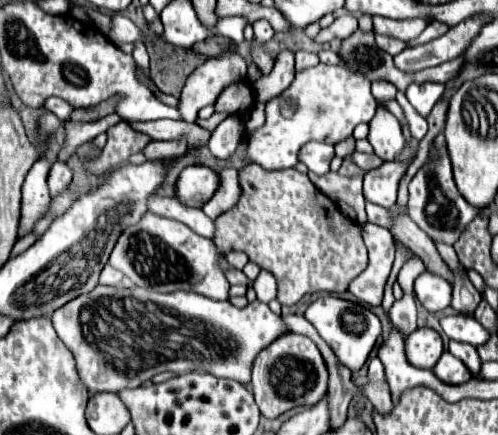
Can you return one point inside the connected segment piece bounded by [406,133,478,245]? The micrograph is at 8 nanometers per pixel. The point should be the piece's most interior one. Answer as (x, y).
(435, 205)

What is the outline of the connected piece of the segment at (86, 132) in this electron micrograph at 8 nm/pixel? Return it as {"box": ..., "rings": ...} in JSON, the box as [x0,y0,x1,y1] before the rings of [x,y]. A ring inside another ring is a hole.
{"box":[58,113,122,163],"rings":[[[116,113],[106,115],[98,121],[90,121],[90,123],[64,123],[64,129],[66,129],[66,137],[64,137],[64,143],[62,143],[62,149],[58,151],[58,161],[64,161],[68,163],[68,159],[72,157],[72,153],[86,141],[94,139],[96,135],[105,133],[109,127],[118,123],[122,119]]]}

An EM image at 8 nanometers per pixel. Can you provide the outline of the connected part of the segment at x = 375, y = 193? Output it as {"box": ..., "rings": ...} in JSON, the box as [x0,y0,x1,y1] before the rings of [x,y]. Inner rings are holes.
{"box":[364,137,419,209],"rings":[[[413,137],[410,139],[412,149],[412,159],[404,163],[382,163],[380,167],[372,169],[364,177],[364,197],[370,203],[376,203],[380,207],[390,209],[396,203],[396,191],[398,191],[398,181],[404,175],[412,161],[417,155],[419,141]]]}

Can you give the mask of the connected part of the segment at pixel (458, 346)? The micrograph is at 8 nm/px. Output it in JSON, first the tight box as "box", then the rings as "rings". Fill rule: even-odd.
{"box":[450,341,482,379],"rings":[[[450,341],[450,353],[452,353],[454,357],[458,357],[458,359],[468,367],[468,371],[472,373],[474,379],[480,377],[482,361],[480,361],[480,357],[478,357],[478,353],[476,353],[476,347],[472,347],[472,345],[462,345],[462,343],[458,343],[458,341]]]}

